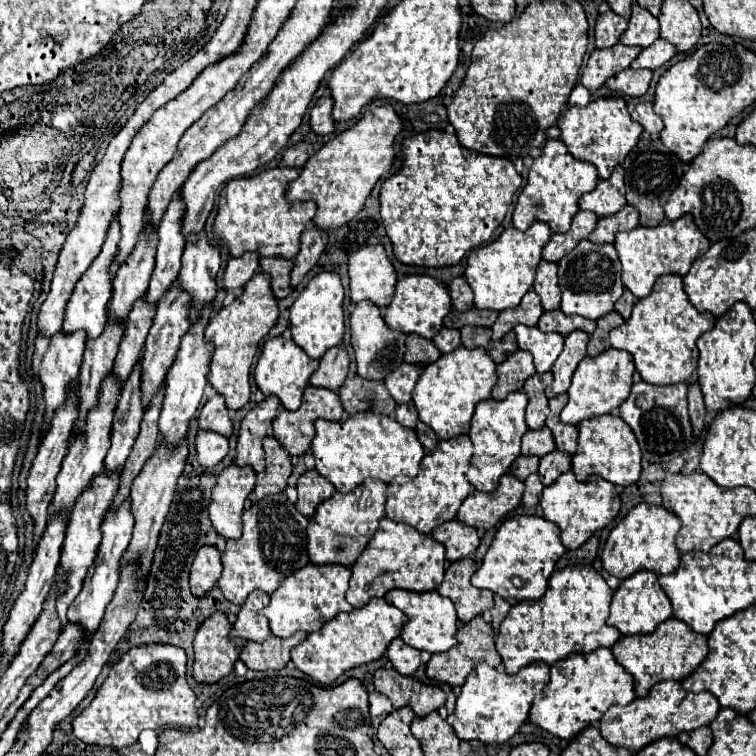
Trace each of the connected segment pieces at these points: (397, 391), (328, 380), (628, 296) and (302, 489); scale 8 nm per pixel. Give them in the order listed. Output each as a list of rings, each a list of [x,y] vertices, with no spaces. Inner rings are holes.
[[[404,363],[404,365],[400,365],[400,369],[396,369],[396,373],[388,375],[384,383],[386,383],[390,395],[394,397],[394,401],[398,405],[402,405],[402,403],[410,403],[412,389],[414,389],[418,377],[420,377],[418,367]]]
[[[338,345],[336,349],[330,349],[322,359],[318,369],[310,377],[310,385],[314,387],[324,387],[330,391],[338,391],[348,375],[348,365],[350,357],[344,349],[344,345]]]
[[[626,289],[626,291],[624,291],[624,295],[622,295],[622,297],[616,301],[614,311],[616,311],[616,313],[620,313],[624,319],[628,319],[628,317],[630,317],[630,311],[632,311],[634,301],[636,301],[636,299],[634,299],[634,295],[632,295],[632,293]]]
[[[306,471],[300,479],[298,479],[298,503],[296,503],[296,509],[310,517],[316,507],[330,499],[334,493],[334,485],[322,477],[318,471]]]

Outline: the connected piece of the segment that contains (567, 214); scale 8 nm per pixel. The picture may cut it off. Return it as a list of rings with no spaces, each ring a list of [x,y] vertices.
[[[550,139],[542,149],[542,155],[534,159],[530,167],[526,187],[522,189],[518,203],[514,207],[512,223],[518,231],[526,231],[534,221],[546,223],[552,233],[566,233],[570,229],[572,217],[578,213],[578,201],[584,193],[592,191],[598,183],[596,167],[588,161],[574,159],[560,139]]]

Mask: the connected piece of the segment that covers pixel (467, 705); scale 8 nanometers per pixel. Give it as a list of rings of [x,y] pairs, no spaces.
[[[486,663],[476,665],[466,683],[462,693],[458,695],[456,709],[454,709],[454,731],[462,741],[482,741],[482,743],[506,743],[528,719],[530,705],[534,697],[542,697],[544,689],[550,681],[550,667],[544,663],[532,663],[520,669],[516,675],[508,675],[502,669],[494,669]]]

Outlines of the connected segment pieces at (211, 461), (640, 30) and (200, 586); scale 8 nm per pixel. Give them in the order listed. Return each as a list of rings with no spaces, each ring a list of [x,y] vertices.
[[[200,429],[196,437],[196,451],[198,451],[198,461],[200,465],[212,469],[216,463],[220,463],[228,455],[228,437]]]
[[[634,5],[628,29],[622,33],[620,43],[650,47],[658,39],[658,19],[652,17],[644,7]]]
[[[204,547],[196,553],[190,569],[190,589],[194,597],[204,597],[222,575],[220,553],[216,547]]]

